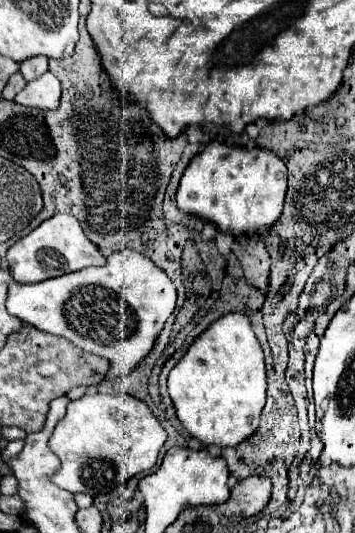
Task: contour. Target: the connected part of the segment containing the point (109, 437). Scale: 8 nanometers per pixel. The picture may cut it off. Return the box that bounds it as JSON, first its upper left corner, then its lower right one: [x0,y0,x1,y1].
[48,395,166,497]

